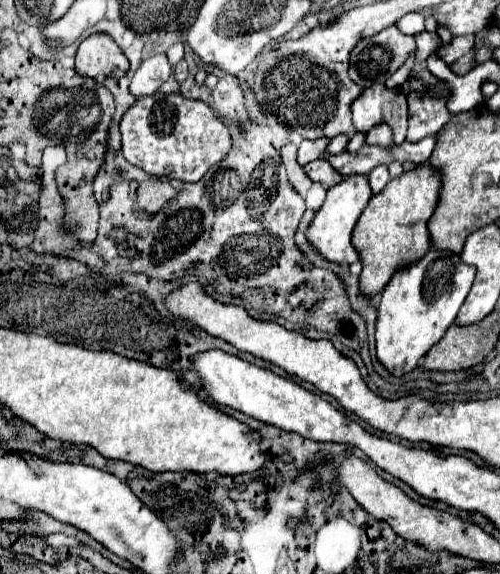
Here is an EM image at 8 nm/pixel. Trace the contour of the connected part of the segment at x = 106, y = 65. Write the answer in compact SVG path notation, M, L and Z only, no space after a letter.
M97 32L87 36L77 50L75 70L81 76L99 78L99 76L125 76L129 70L129 60L121 48L113 42L109 34Z

